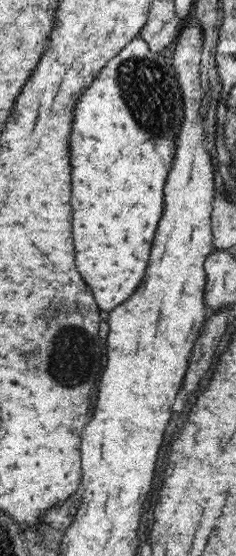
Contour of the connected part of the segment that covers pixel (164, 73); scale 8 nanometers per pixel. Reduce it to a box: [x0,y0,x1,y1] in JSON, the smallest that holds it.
[72,36,184,311]

